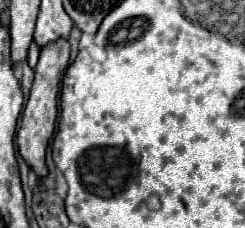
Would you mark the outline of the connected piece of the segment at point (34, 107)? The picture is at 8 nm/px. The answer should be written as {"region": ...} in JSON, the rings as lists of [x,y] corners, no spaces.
{"region":[[[64,37],[44,45],[40,49],[40,59],[38,59],[38,65],[34,69],[36,77],[34,77],[34,83],[32,83],[32,89],[30,89],[28,103],[26,103],[22,117],[20,117],[20,129],[16,133],[18,151],[26,159],[26,163],[34,169],[34,173],[38,177],[48,173],[46,163],[44,163],[44,155],[46,155],[46,147],[48,147],[48,141],[50,141],[50,137],[54,133],[54,125],[56,125],[58,89],[60,89],[60,81],[62,81],[66,67],[68,67],[68,57],[70,57],[70,43]]]}

